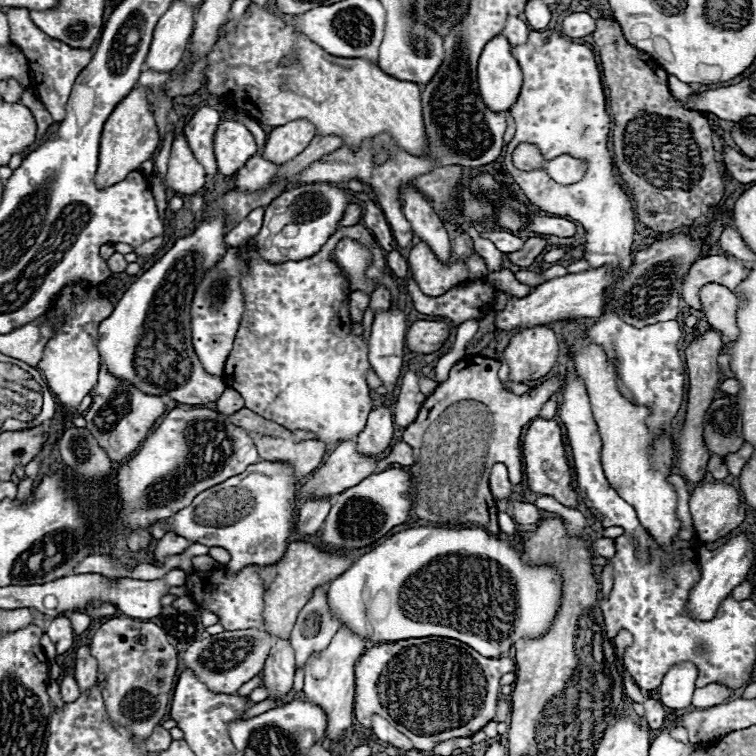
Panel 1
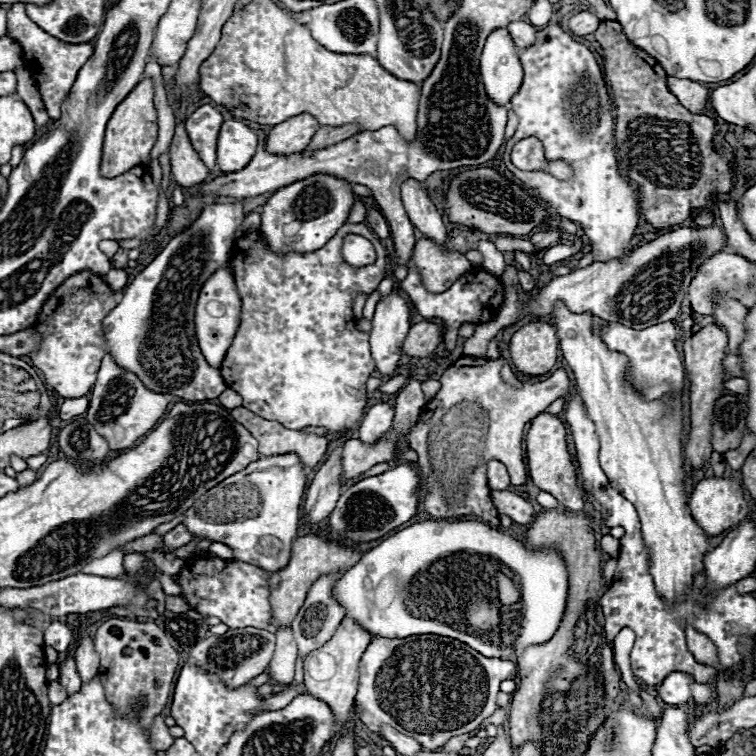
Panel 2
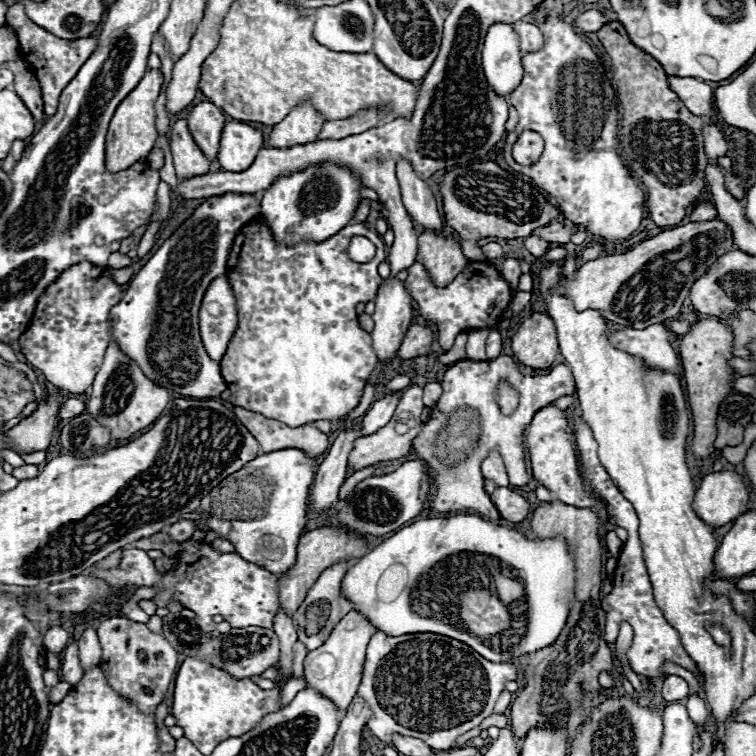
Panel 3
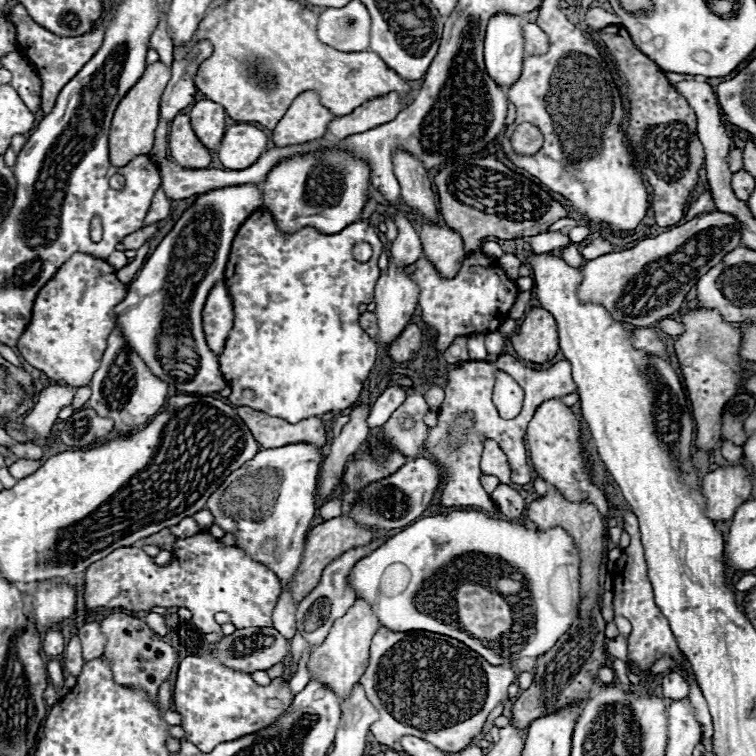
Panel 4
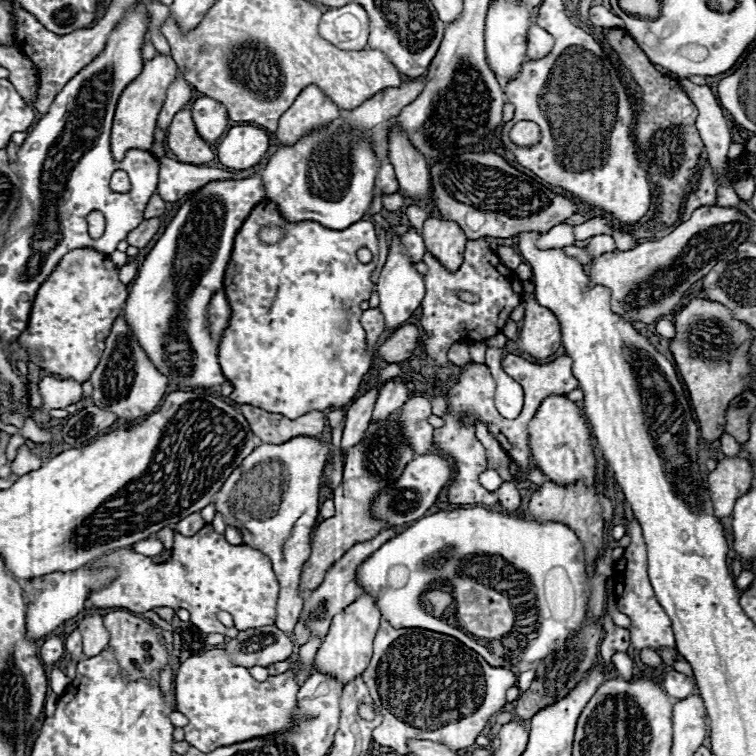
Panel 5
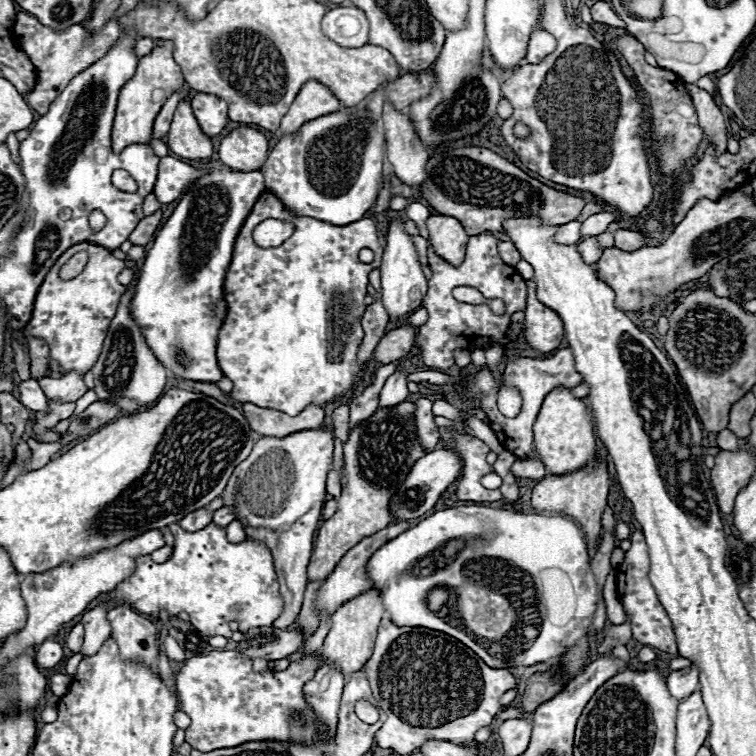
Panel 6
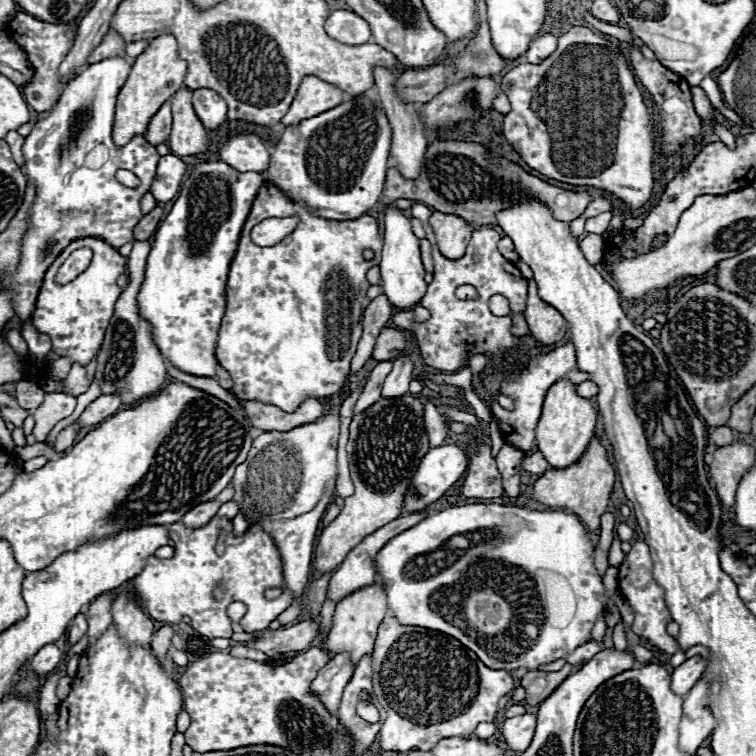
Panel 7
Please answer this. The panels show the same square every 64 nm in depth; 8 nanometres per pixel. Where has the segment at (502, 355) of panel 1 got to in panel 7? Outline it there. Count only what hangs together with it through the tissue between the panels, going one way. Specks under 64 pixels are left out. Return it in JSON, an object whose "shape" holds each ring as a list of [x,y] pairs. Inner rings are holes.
{"shape":[[[528,280],[528,306],[524,314],[532,338],[542,346],[552,346],[560,342],[568,330],[562,314],[538,298],[534,280]]]}

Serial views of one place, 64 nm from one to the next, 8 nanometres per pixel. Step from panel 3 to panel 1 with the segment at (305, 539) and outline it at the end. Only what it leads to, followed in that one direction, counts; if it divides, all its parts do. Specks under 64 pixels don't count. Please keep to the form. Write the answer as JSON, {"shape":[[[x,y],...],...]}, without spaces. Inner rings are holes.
{"shape":[[[310,542],[288,544],[284,556],[276,564],[258,566],[258,574],[260,574],[264,588],[266,588],[266,592],[264,592],[264,612],[262,612],[264,622],[262,622],[260,630],[266,630],[274,638],[288,640],[292,626],[296,622],[296,614],[310,600],[312,592],[318,586],[324,586],[330,580],[338,578],[344,570],[348,570],[350,564],[352,564],[352,560],[348,560],[344,556],[330,554],[330,552],[322,552],[322,550],[314,548]]]}

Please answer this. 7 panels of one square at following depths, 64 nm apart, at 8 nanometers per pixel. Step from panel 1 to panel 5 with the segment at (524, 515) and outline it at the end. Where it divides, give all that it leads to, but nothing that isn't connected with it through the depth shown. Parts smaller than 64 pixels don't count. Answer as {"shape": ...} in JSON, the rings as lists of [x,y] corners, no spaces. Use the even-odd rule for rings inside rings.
{"shape":[[[504,482],[498,490],[496,490],[496,496],[498,496],[498,502],[500,506],[504,508],[504,512],[512,514],[520,508],[520,502],[522,502],[522,496],[518,494],[518,488],[514,486],[514,482]]]}

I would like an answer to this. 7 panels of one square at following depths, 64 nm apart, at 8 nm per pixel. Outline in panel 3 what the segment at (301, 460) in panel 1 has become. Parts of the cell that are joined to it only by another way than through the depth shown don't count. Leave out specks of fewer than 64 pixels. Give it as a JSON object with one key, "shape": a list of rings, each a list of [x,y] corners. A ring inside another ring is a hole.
{"shape":[[[234,406],[234,414],[250,430],[250,434],[260,442],[262,452],[298,448],[306,452],[310,458],[318,460],[328,448],[328,436],[316,430],[314,424],[290,428],[290,426],[284,426],[284,422],[264,418],[262,414],[250,412],[240,406]]]}

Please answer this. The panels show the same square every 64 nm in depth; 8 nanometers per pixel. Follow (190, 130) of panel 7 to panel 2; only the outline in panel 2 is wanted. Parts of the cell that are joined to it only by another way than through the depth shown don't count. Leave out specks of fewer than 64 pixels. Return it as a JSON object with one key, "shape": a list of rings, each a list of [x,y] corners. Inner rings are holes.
{"shape":[[[184,124],[176,126],[174,140],[170,144],[170,164],[172,164],[172,180],[180,188],[194,188],[202,184],[208,176],[208,168],[200,162],[196,150],[192,148]]]}

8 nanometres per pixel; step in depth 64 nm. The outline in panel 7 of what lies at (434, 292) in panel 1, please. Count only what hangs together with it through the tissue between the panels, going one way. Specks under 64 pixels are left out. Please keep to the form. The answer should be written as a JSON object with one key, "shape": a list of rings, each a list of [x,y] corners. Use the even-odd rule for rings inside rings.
{"shape":[[[434,212],[428,224],[434,230],[440,254],[444,254],[448,260],[460,260],[466,252],[468,238],[472,236],[472,228],[462,218],[456,218],[452,214],[440,214],[440,212]]]}

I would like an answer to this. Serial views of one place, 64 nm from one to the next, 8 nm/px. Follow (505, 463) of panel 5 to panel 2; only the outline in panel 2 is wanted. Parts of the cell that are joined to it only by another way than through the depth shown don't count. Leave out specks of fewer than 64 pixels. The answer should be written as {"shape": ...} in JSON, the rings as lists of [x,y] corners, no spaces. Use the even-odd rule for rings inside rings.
{"shape":[[[498,460],[488,462],[488,484],[492,490],[508,490],[510,488],[510,476],[502,462],[498,462]]]}

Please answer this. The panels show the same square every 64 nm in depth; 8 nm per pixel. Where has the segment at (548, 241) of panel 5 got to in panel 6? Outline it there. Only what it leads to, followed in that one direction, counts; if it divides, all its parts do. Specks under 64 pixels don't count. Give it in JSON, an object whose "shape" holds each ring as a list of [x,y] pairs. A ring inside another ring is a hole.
{"shape":[[[572,220],[568,224],[562,224],[558,232],[552,236],[552,240],[558,244],[576,244],[580,240],[580,222]]]}

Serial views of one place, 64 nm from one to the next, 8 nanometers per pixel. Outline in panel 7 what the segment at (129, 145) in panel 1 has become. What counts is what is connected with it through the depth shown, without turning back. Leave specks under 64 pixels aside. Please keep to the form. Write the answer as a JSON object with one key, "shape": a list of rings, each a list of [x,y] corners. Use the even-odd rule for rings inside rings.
{"shape":[[[162,34],[154,40],[150,40],[146,52],[142,52],[136,58],[136,62],[130,70],[130,76],[118,94],[116,118],[114,118],[114,130],[112,130],[112,138],[118,148],[128,144],[134,136],[146,136],[152,116],[160,110],[160,106],[172,94],[176,94],[176,90],[182,86],[184,74],[186,74],[186,62],[178,58],[176,40],[170,34]]]}

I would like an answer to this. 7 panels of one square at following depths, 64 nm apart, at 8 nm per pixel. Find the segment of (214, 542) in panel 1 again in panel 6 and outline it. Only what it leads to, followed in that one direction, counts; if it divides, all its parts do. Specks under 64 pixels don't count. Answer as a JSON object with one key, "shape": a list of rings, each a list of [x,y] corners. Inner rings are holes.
{"shape":[[[302,430],[288,438],[260,438],[250,456],[240,462],[230,476],[222,498],[224,506],[230,506],[236,518],[244,524],[246,536],[264,542],[272,552],[276,576],[280,582],[280,596],[284,610],[272,626],[290,628],[300,612],[302,596],[306,588],[306,566],[312,554],[312,538],[318,528],[320,510],[326,496],[326,474],[332,464],[334,432],[326,430]],[[272,500],[272,502],[268,502]],[[276,500],[276,502],[274,502]],[[268,504],[274,504],[274,512],[268,514]],[[286,516],[298,516],[292,524]]]}

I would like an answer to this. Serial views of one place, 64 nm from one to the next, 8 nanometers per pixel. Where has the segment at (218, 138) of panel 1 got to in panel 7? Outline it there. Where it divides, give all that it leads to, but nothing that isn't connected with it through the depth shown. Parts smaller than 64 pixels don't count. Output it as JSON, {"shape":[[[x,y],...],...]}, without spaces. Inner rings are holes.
{"shape":[[[252,132],[236,134],[220,148],[220,160],[238,172],[264,172],[268,168],[268,158],[268,146]]]}

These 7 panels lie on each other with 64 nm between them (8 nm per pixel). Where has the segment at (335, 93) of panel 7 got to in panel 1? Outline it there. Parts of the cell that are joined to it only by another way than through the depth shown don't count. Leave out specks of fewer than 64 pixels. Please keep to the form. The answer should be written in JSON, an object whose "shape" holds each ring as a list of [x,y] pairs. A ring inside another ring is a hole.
{"shape":[[[308,120],[288,122],[284,126],[274,128],[268,134],[262,156],[268,162],[284,164],[284,162],[296,158],[296,154],[300,154],[314,136],[316,136],[316,128]]]}

